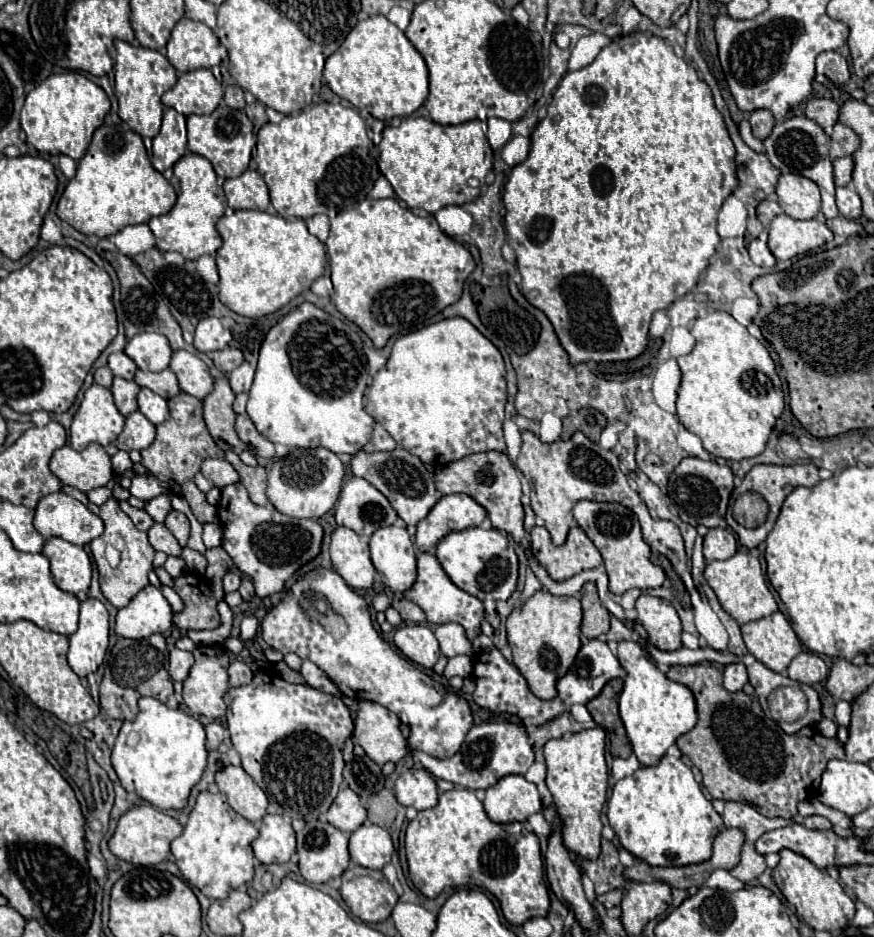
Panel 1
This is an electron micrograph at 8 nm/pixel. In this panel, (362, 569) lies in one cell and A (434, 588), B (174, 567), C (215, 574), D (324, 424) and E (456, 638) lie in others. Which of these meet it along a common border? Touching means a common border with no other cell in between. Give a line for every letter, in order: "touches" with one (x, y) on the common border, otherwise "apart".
A: apart
B: apart
C: apart
D: apart
E: apart

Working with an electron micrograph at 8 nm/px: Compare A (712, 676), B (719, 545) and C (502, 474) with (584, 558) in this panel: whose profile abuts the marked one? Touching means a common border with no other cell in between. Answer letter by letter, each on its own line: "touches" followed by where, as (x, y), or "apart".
A: apart
B: apart
C: touches (528, 541)

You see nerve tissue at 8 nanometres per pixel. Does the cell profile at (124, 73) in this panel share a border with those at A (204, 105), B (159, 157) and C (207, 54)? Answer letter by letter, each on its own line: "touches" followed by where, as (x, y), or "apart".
A: touches (167, 90)
B: touches (160, 124)
C: touches (171, 63)

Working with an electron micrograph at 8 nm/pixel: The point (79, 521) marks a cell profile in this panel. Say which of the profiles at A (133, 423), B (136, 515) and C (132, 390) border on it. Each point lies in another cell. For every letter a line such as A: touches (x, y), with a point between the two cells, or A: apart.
A: apart
B: apart
C: apart

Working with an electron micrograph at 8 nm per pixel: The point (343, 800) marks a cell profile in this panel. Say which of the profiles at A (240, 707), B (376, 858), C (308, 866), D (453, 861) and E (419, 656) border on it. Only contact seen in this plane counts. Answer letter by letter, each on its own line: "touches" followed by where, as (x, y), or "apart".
A: touches (333, 799)
B: touches (357, 828)
C: touches (335, 827)
D: apart
E: apart

